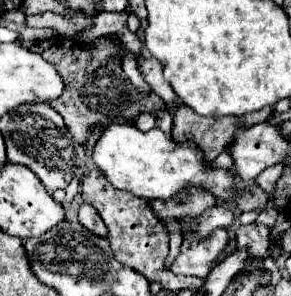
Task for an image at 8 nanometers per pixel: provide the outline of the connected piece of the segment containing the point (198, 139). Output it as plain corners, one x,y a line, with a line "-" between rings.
182,104
174,112
174,128
170,136
176,142
196,142
198,148
204,150
204,158
212,162
234,142
240,130
258,122
266,122
270,112
272,108
264,108
252,114
244,114
244,118
200,118
194,110
188,110
188,106

